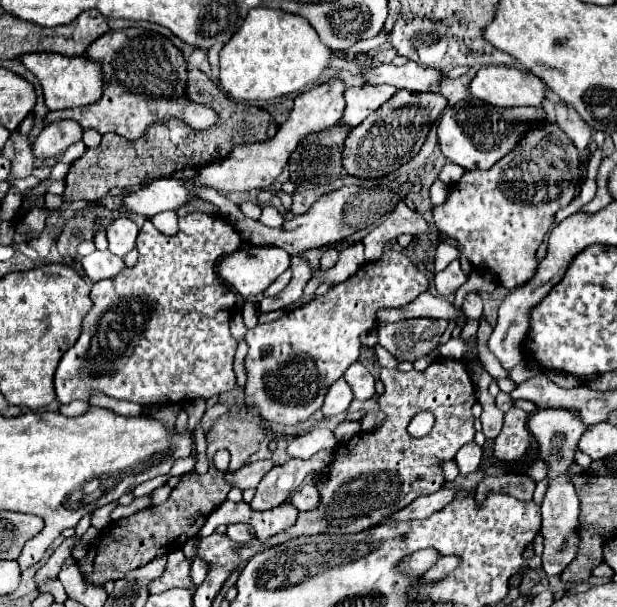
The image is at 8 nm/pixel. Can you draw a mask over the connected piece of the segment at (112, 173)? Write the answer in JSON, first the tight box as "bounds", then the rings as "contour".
{"bounds":[63,69,277,203],"contour":[[[199,69],[189,71],[187,97],[195,103],[207,103],[209,107],[213,107],[221,115],[219,123],[207,131],[193,131],[183,125],[181,137],[175,135],[175,131],[171,129],[171,123],[161,123],[161,125],[153,125],[149,129],[149,133],[145,133],[145,137],[141,137],[137,141],[127,141],[125,137],[119,137],[115,133],[105,133],[99,147],[87,149],[83,153],[83,157],[73,161],[73,165],[65,177],[67,189],[63,193],[63,199],[67,203],[77,201],[77,199],[97,201],[97,199],[105,197],[105,193],[111,187],[133,187],[133,185],[141,185],[141,183],[149,183],[153,179],[173,175],[175,171],[181,171],[185,167],[207,165],[209,161],[217,161],[217,159],[225,157],[225,153],[229,153],[229,149],[233,149],[233,145],[267,141],[277,131],[277,123],[267,111],[253,107],[253,105],[243,105],[243,103],[231,101],[221,91],[221,87],[217,83],[213,83]]]}

